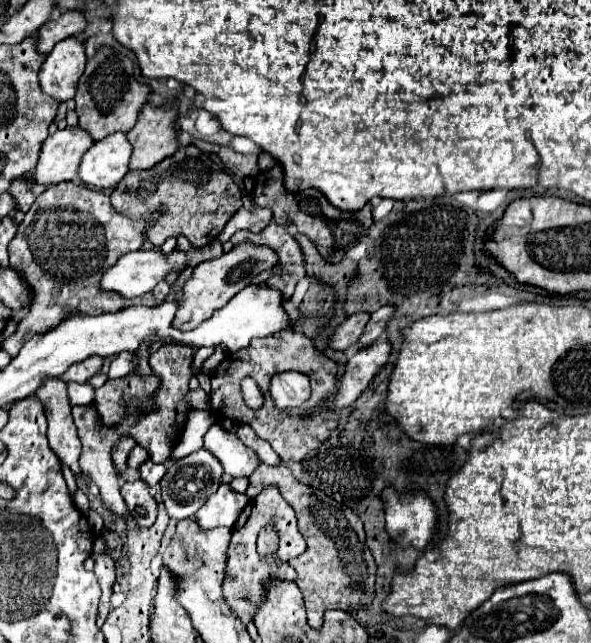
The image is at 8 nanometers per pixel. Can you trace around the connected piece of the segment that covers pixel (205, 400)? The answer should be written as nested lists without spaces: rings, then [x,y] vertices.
[[[198,388],[198,390],[190,390],[186,395],[186,400],[195,409],[206,409],[210,406],[209,395],[201,388]]]

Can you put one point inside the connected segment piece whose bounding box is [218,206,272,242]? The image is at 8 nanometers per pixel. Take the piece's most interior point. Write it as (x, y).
(255, 219)

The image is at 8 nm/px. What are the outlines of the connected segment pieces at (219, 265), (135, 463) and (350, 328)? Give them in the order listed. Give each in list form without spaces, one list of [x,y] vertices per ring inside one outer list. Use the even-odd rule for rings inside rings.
[[[242,242],[234,246],[230,252],[224,252],[220,258],[212,258],[198,264],[194,274],[184,284],[184,298],[180,302],[178,318],[174,320],[174,326],[182,330],[192,330],[194,326],[210,318],[214,310],[222,308],[238,290],[252,284],[252,280],[258,274],[272,270],[276,264],[278,264],[278,252],[274,252],[270,246],[256,246],[252,242]]]
[[[136,446],[132,452],[130,452],[130,458],[128,458],[128,466],[130,468],[134,468],[134,470],[138,470],[144,462],[148,460],[148,452],[144,452],[144,448],[140,448],[140,446]]]
[[[360,312],[360,314],[352,314],[338,330],[336,334],[332,336],[332,348],[336,350],[346,350],[346,348],[352,348],[358,344],[366,324],[370,320],[370,314],[368,312]]]

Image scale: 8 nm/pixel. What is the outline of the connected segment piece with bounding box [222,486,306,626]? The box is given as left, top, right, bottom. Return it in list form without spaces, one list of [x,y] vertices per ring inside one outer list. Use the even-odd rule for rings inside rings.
[[[270,486],[268,490],[262,490],[256,498],[250,500],[246,510],[240,514],[240,520],[232,526],[232,540],[230,540],[228,550],[226,550],[226,556],[228,556],[226,576],[224,576],[224,582],[222,582],[224,600],[234,610],[234,614],[238,616],[238,620],[244,626],[254,622],[254,614],[256,614],[256,610],[260,610],[258,606],[262,606],[266,602],[266,592],[268,592],[266,584],[270,580],[278,580],[278,578],[290,580],[290,582],[296,580],[296,572],[288,566],[288,560],[296,558],[304,550],[306,550],[306,542],[304,542],[302,534],[296,528],[294,510],[282,498],[282,494],[278,492],[276,486]],[[272,518],[274,518],[274,522],[278,522],[278,532],[280,532],[280,548],[278,548],[278,554],[276,554],[280,558],[280,564],[274,564],[272,558],[268,558],[264,562],[256,554],[256,536],[258,536],[260,528],[266,526]]]

